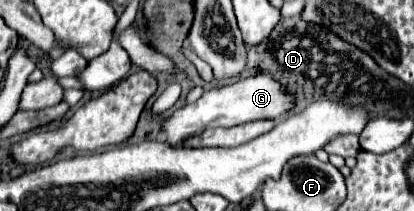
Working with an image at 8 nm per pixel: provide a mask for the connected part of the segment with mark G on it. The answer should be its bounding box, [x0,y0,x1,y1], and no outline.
[164,75,294,147]

